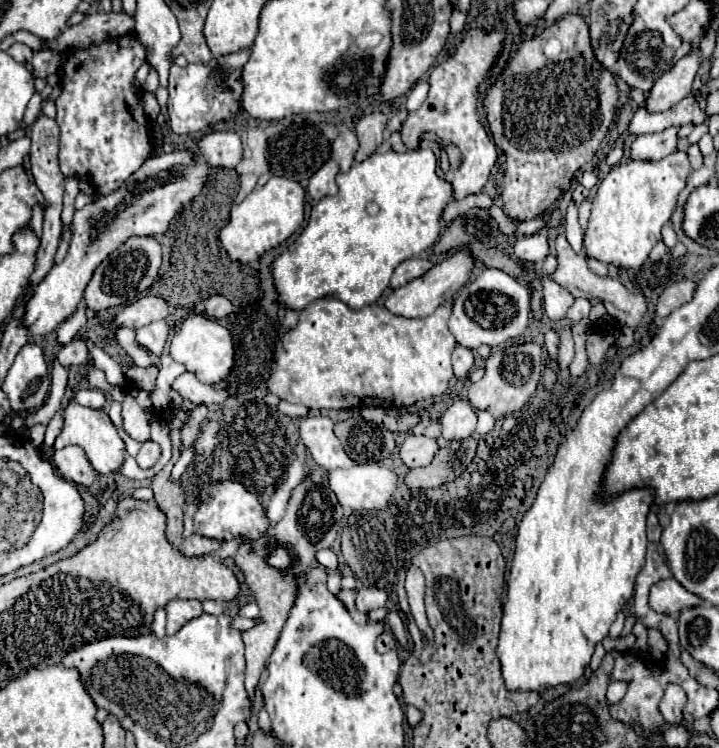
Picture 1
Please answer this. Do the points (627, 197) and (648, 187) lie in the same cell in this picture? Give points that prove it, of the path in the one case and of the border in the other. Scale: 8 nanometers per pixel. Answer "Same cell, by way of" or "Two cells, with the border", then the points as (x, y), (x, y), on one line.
Same cell, by way of (637, 196)

